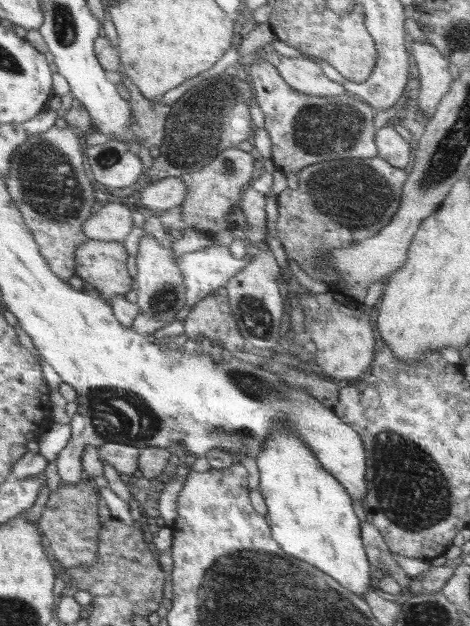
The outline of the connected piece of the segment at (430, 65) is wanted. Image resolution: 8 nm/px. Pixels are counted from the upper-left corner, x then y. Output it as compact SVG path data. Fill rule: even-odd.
M415 41L410 45L409 54L416 61L419 71L418 105L425 113L424 117L431 120L454 79L449 72L448 61L434 45Z

